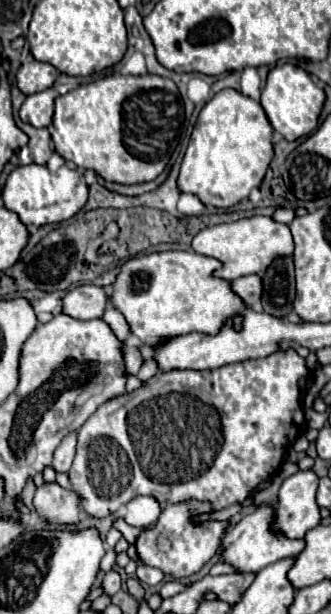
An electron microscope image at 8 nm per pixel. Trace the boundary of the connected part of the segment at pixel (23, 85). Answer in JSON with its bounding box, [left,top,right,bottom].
[16,59,60,95]

